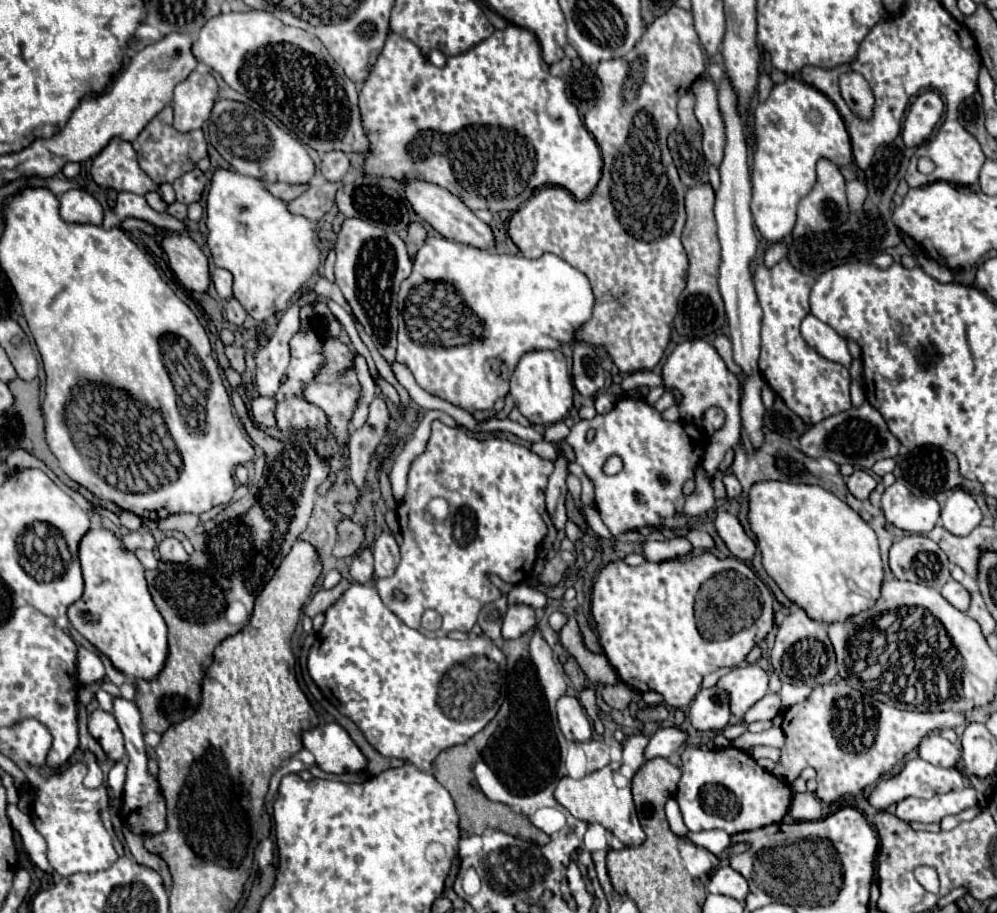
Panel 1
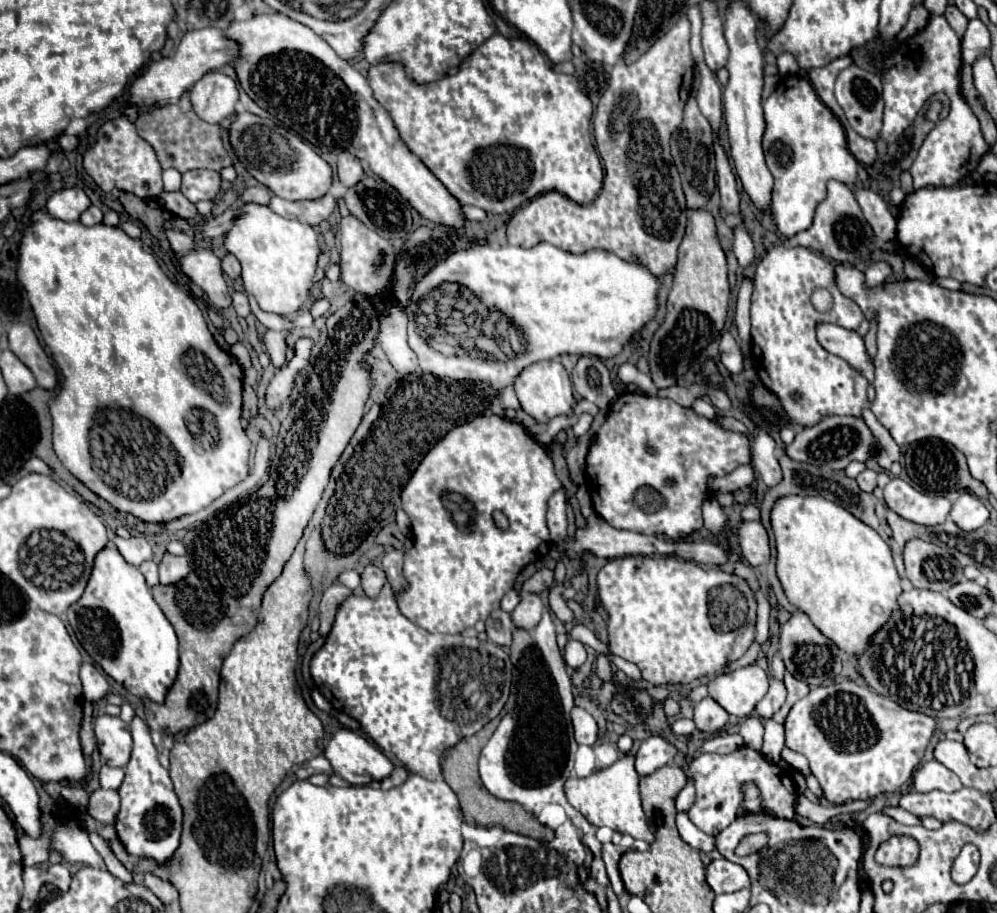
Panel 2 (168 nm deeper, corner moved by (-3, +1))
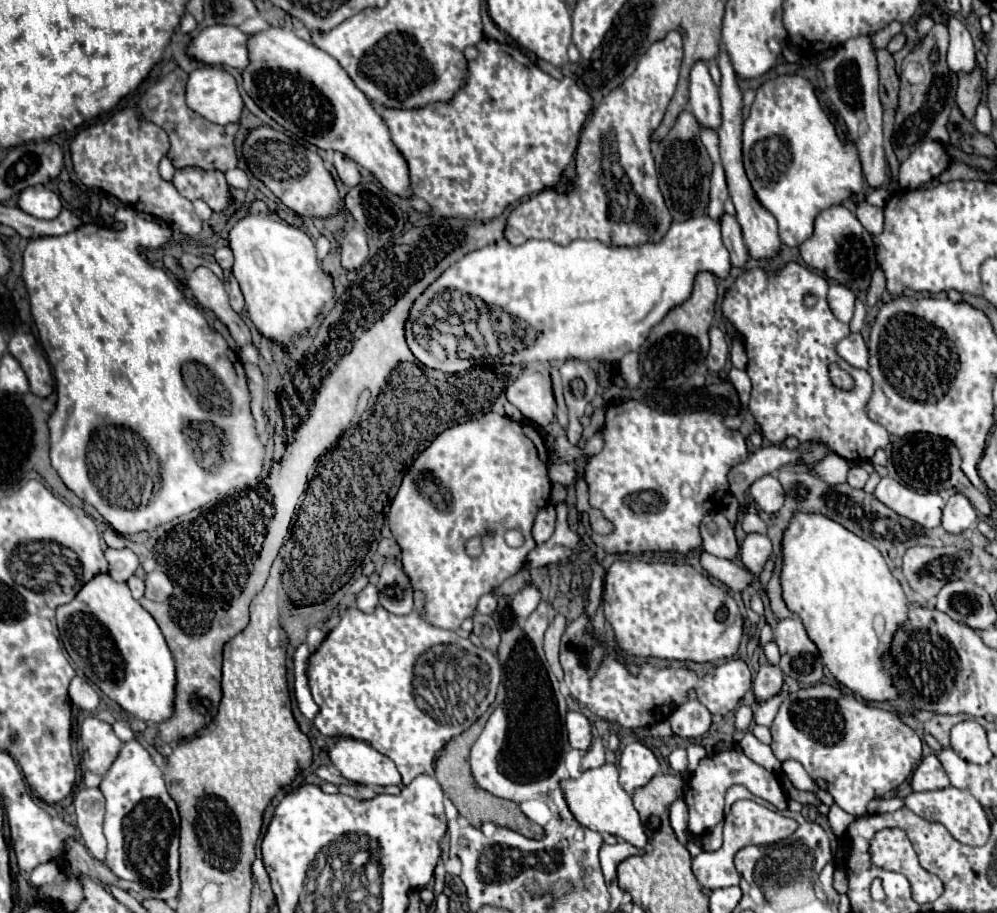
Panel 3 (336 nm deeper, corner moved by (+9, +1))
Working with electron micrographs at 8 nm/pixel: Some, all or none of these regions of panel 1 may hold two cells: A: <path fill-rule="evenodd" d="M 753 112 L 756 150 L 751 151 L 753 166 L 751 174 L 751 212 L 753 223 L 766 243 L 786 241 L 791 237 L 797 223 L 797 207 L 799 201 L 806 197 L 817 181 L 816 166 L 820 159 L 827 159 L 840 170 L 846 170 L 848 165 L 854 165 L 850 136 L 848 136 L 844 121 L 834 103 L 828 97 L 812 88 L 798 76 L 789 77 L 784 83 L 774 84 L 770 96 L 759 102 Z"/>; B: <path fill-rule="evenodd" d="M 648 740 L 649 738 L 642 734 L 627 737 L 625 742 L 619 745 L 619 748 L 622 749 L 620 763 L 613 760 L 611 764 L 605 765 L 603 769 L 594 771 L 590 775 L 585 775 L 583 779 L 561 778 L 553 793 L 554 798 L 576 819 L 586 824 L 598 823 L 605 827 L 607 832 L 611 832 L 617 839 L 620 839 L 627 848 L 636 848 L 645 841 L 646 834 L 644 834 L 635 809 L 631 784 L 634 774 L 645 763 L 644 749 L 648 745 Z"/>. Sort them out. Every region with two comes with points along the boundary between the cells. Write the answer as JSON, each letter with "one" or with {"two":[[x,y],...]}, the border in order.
{"A":"one","B":"one"}

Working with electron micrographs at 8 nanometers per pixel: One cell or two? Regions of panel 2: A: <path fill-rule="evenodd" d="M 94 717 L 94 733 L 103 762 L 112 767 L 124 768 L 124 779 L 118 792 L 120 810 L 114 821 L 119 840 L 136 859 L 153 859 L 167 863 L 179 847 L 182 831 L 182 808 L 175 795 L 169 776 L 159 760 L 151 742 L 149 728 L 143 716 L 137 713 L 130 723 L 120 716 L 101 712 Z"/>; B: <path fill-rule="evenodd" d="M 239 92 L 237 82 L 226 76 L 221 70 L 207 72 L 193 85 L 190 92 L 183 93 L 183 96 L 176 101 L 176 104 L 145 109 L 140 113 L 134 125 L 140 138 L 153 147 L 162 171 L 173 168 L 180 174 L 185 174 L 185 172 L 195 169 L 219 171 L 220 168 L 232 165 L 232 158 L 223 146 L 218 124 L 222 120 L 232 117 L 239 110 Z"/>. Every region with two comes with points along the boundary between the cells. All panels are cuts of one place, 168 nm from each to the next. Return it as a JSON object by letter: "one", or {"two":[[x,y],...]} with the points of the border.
{"A":{"two":[[128,723],[131,751],[125,767]]},"B":{"two":[[189,92],[188,97],[191,108],[203,120],[217,124]]}}

